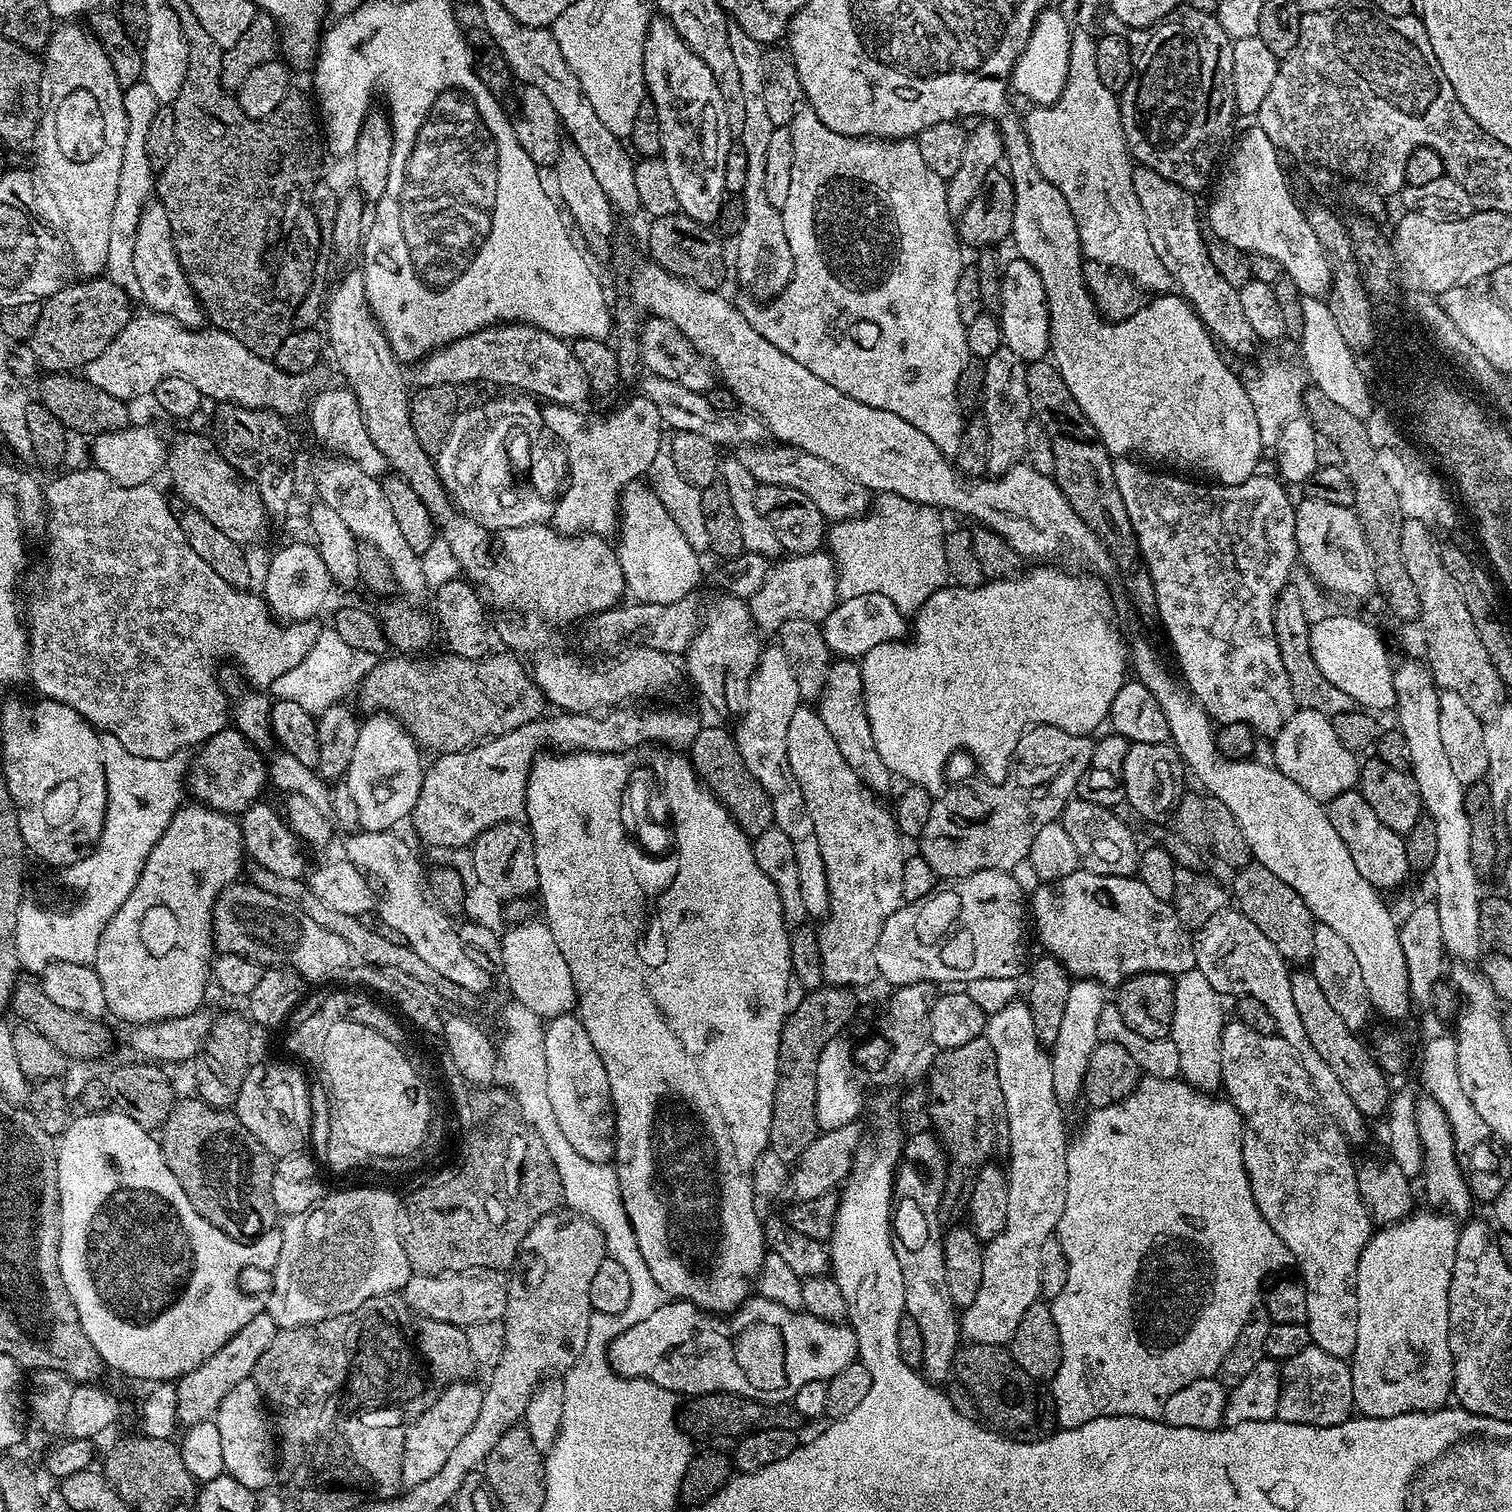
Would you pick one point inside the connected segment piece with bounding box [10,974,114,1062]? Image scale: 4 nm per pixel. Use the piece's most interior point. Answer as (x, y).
(81, 1038)

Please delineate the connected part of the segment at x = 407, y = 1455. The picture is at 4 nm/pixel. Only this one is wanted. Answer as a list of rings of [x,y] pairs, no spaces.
[[[457,1382],[445,1388],[440,1397],[432,1403],[416,1420],[408,1425],[404,1434],[404,1457],[402,1458],[401,1481],[411,1486],[418,1482],[426,1482],[426,1478],[434,1478],[442,1466],[446,1466],[446,1458],[450,1458],[450,1450],[462,1442],[462,1438],[474,1426],[478,1418],[478,1410],[482,1410],[484,1393],[481,1385],[473,1382]]]

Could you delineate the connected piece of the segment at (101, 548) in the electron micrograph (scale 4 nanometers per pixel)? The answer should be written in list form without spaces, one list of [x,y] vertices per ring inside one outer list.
[[[95,466],[80,468],[77,472],[68,472],[57,480],[52,480],[44,488],[46,505],[46,525],[48,524],[48,561],[44,564],[44,573],[36,584],[28,604],[26,600],[26,631],[28,634],[28,676],[30,684],[37,688],[41,697],[49,700],[61,700],[78,710],[89,724],[101,733],[109,732],[126,746],[130,754],[138,758],[164,760],[177,755],[181,750],[188,750],[191,744],[200,746],[218,732],[229,727],[230,702],[224,698],[224,692],[216,680],[216,666],[224,655],[233,658],[242,666],[250,686],[257,691],[271,689],[273,682],[280,675],[297,666],[310,653],[321,629],[312,622],[288,622],[285,628],[279,628],[272,619],[273,613],[259,595],[251,596],[248,590],[241,590],[222,582],[194,550],[180,528],[177,513],[172,512],[168,500],[149,482],[138,486],[120,486],[107,477]]]

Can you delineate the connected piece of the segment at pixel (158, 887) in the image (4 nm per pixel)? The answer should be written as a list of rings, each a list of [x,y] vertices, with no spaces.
[[[188,802],[172,815],[170,826],[166,826],[166,830],[162,834],[162,838],[158,838],[154,850],[150,850],[150,858],[146,858],[144,869],[130,894],[130,898],[126,898],[126,902],[122,902],[122,906],[118,906],[118,910],[110,918],[106,928],[102,930],[102,936],[98,938],[98,954],[94,967],[98,978],[102,982],[102,990],[106,994],[108,1012],[111,1015],[116,1015],[118,1019],[124,1020],[120,1022],[125,1025],[153,1024],[159,1020],[172,1020],[175,1016],[185,1016],[191,1012],[201,1011],[203,1004],[200,1003],[204,1000],[204,991],[207,990],[208,984],[210,988],[210,969],[214,959],[214,941],[212,939],[214,902],[224,886],[237,883],[239,876],[236,875],[239,872],[241,875],[242,864],[240,868],[240,859],[245,859],[246,856],[243,843],[244,839],[240,833],[239,823],[231,815],[219,812],[218,809],[208,808],[207,805],[199,802]]]

